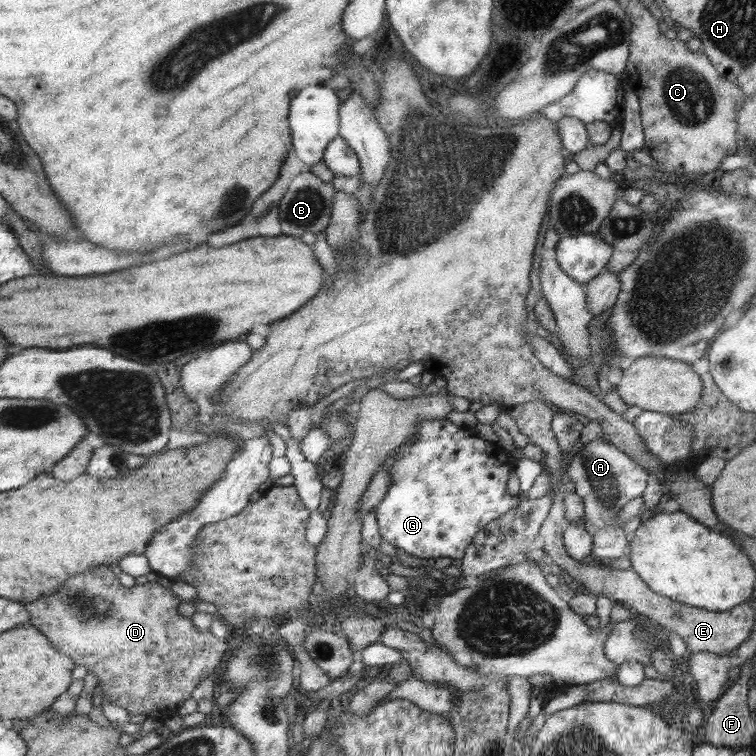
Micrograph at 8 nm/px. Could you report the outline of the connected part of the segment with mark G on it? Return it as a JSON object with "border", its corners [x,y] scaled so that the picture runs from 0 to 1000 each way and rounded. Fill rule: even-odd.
{"border":[[[591,554],[560,556],[550,561],[548,570],[541,585],[524,594],[520,610],[507,610],[505,616],[515,622],[517,640],[496,671],[501,709],[509,717],[534,728],[536,733],[552,738],[610,739],[615,724],[623,720],[631,702],[687,667],[684,656],[673,659],[668,651],[668,638],[676,624],[673,606],[660,593],[660,587],[647,587],[647,583],[620,574],[615,577],[610,566]]]}

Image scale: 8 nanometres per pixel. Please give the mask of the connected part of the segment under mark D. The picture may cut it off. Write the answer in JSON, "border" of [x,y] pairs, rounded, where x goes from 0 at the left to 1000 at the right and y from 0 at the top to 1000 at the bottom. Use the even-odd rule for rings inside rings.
{"border":[[[134,747],[89,765],[83,775],[67,786],[32,798],[32,802],[34,812],[38,812],[37,824],[54,835],[73,860],[89,865],[99,880],[111,881],[114,889],[126,894],[135,926],[160,934],[171,944],[189,944],[218,954],[253,922],[263,902],[284,889],[284,881],[304,857],[303,848],[290,847],[276,835],[263,836],[251,817],[237,815],[234,802],[239,796],[224,776],[216,776],[208,769],[163,776],[143,749]]]}

